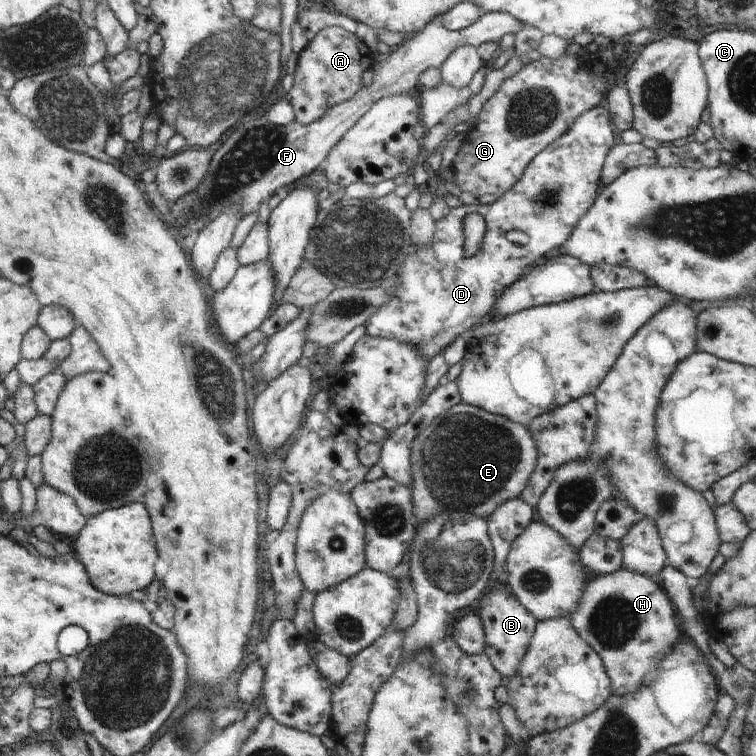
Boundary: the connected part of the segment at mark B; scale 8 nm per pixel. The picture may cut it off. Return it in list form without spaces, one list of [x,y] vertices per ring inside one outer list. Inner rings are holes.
[[[499,581],[489,586],[488,594],[483,594],[475,604],[475,611],[482,620],[485,634],[484,654],[500,676],[512,678],[526,654],[530,639],[534,634],[537,620],[514,598],[509,588]]]

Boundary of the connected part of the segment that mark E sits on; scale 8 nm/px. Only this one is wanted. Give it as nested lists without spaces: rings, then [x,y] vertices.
[[[460,401],[450,410],[436,416],[432,423],[418,433],[411,444],[413,472],[410,489],[417,524],[422,524],[438,514],[444,514],[446,510],[490,518],[500,504],[520,497],[520,492],[532,476],[536,460],[536,440],[532,438],[532,432],[527,426]]]

